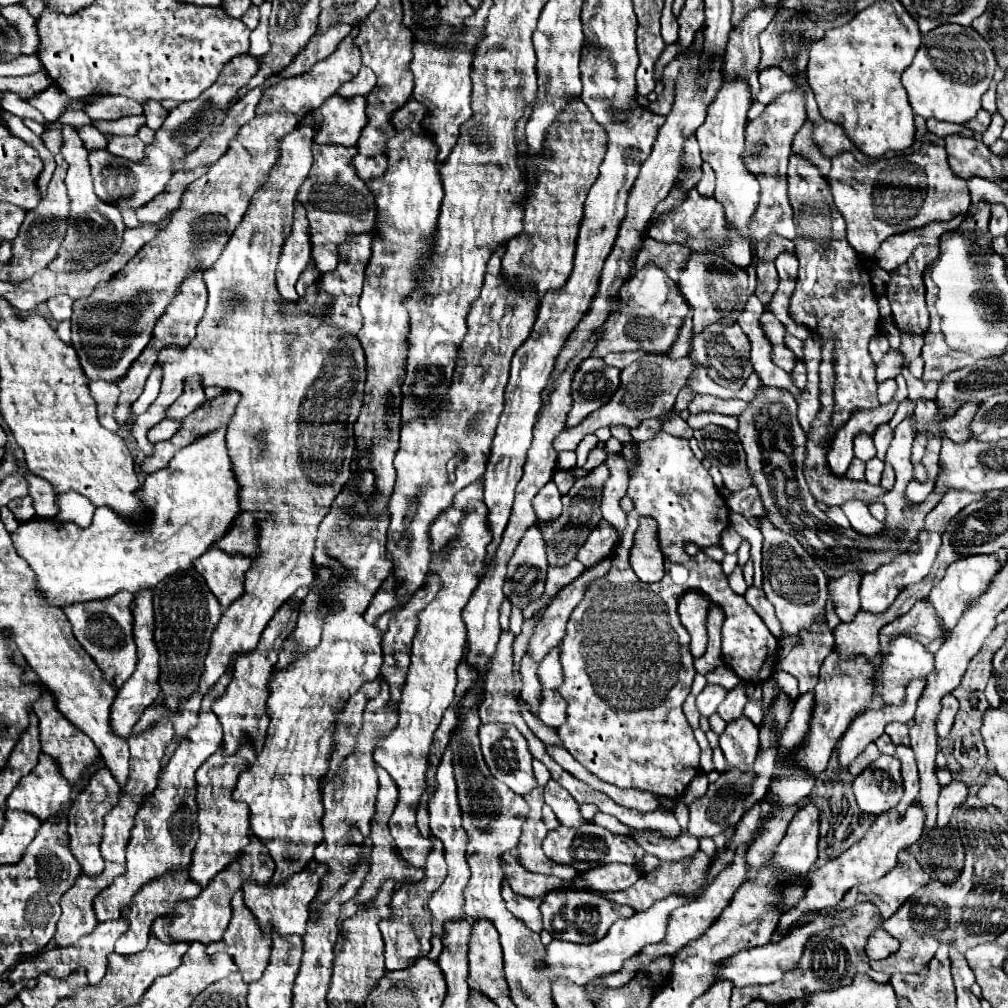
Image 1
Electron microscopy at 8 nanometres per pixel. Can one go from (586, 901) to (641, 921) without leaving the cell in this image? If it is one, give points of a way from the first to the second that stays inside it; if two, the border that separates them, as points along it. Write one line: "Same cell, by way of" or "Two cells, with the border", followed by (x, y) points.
Two cells, with the border (553, 939), (578, 944), (596, 943), (606, 936), (616, 920), (629, 918), (635, 914), (636, 910)

